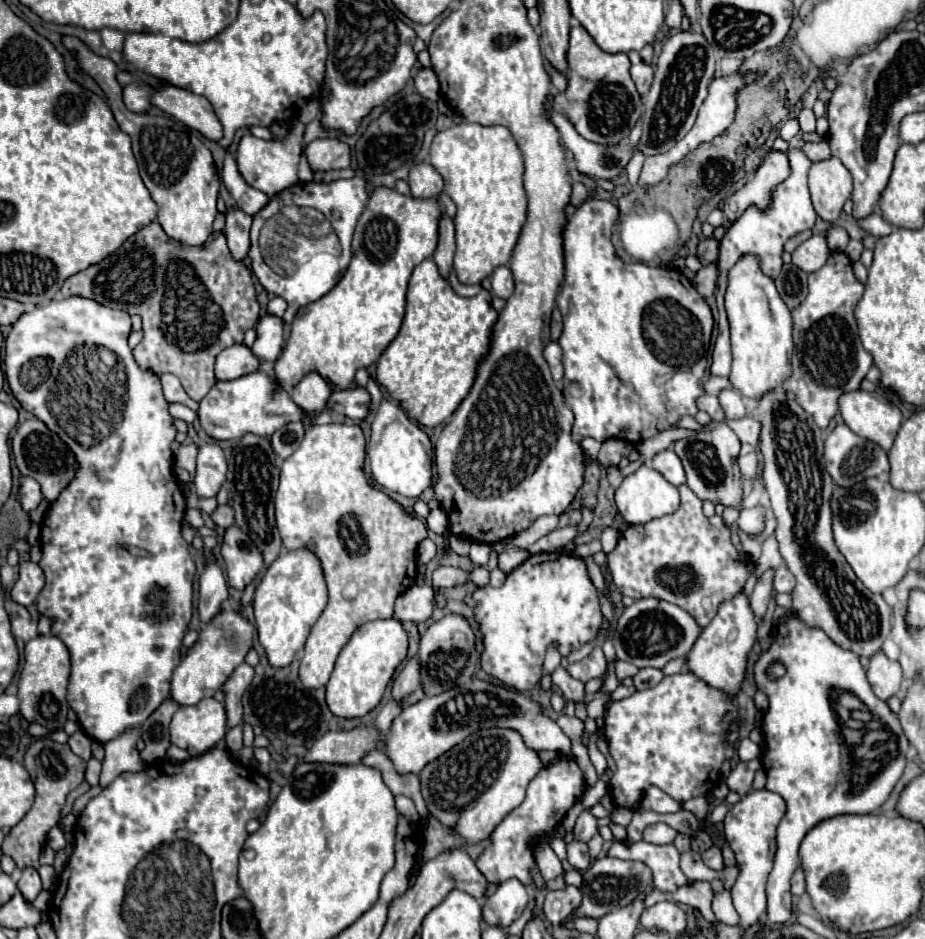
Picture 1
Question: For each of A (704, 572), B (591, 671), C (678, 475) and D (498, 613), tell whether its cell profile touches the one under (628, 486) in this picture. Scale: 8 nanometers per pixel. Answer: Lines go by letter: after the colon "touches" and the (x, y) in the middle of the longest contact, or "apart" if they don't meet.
A: touches (659, 517)
B: apart
C: touches (662, 475)
D: apart

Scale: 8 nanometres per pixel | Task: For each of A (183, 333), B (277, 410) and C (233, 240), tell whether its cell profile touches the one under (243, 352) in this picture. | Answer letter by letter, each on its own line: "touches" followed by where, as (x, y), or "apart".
A: touches (216, 358)
B: touches (239, 377)
C: apart

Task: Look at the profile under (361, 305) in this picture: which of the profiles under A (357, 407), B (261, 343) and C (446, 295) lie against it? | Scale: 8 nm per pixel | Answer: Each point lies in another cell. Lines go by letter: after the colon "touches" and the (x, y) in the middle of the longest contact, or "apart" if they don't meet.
A: touches (344, 389)
B: touches (283, 343)
C: touches (404, 309)

